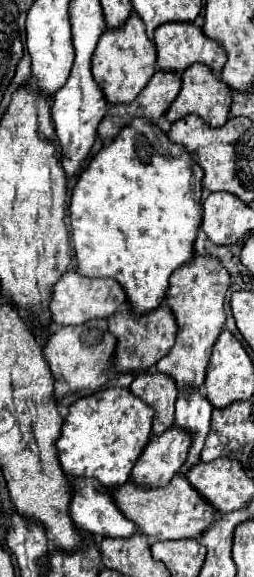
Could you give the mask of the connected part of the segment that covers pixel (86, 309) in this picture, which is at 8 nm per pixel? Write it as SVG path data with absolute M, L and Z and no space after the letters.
M68 270L60 282L56 282L50 302L50 312L54 316L54 322L60 326L68 324L82 324L92 318L108 318L108 314L114 314L122 304L126 302L124 288L112 280L112 278L88 278L74 270Z

